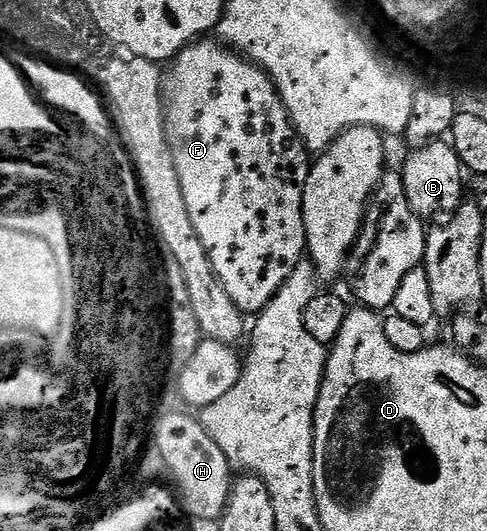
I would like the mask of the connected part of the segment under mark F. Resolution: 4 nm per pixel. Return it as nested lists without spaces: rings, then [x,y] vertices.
[[[201,39],[187,45],[184,50],[171,62],[170,68],[166,73],[166,84],[162,89],[164,98],[164,130],[168,133],[168,146],[172,149],[172,158],[174,159],[174,167],[178,171],[179,182],[182,183],[183,198],[186,199],[186,209],[190,211],[190,223],[194,223],[194,231],[198,235],[198,239],[202,239],[202,247],[206,247],[206,255],[210,259],[210,263],[214,267],[214,271],[218,275],[218,279],[222,283],[222,287],[226,287],[226,295],[230,295],[230,299],[234,299],[234,303],[240,308],[241,313],[245,315],[255,315],[261,313],[266,307],[266,303],[270,303],[270,299],[274,299],[274,295],[278,291],[278,287],[282,287],[282,283],[286,283],[286,279],[290,279],[294,267],[298,267],[301,261],[305,260],[306,250],[308,248],[308,240],[306,239],[306,227],[304,226],[304,188],[306,187],[306,179],[308,178],[308,170],[310,168],[310,154],[305,149],[304,144],[300,142],[300,136],[296,134],[296,129],[292,126],[292,119],[288,116],[286,107],[282,103],[280,93],[276,90],[276,84],[268,78],[267,73],[260,68],[259,65],[253,65],[251,61],[245,59],[241,54],[225,47],[219,40]]]

